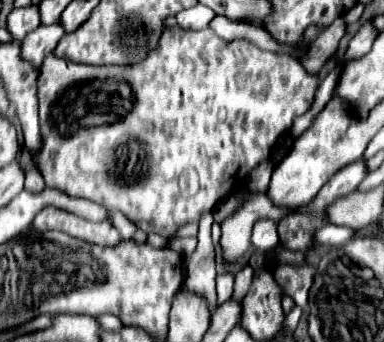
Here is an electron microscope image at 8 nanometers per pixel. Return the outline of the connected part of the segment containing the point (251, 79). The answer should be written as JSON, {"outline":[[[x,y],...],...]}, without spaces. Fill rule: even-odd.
{"outline":[[[175,26],[175,30],[165,30],[159,38],[159,44],[151,54],[147,54],[145,60],[141,60],[137,66],[87,66],[71,62],[69,58],[59,58],[55,54],[47,54],[41,66],[39,74],[39,118],[41,118],[41,134],[43,134],[43,148],[33,158],[33,164],[39,168],[45,186],[57,188],[61,192],[67,192],[71,198],[85,198],[91,202],[97,202],[105,206],[109,212],[119,210],[125,214],[139,230],[143,232],[155,232],[165,238],[173,236],[173,232],[183,226],[185,222],[199,222],[201,212],[211,212],[219,198],[225,198],[227,194],[235,192],[237,184],[243,184],[247,180],[247,174],[259,166],[263,160],[269,160],[277,140],[281,134],[287,134],[293,126],[293,120],[297,116],[303,116],[313,100],[319,86],[317,74],[307,74],[303,66],[287,56],[287,54],[275,54],[257,48],[249,40],[223,40],[213,30],[205,28],[201,32],[187,32]],[[125,148],[125,162],[123,168],[117,174],[117,150]]]}

